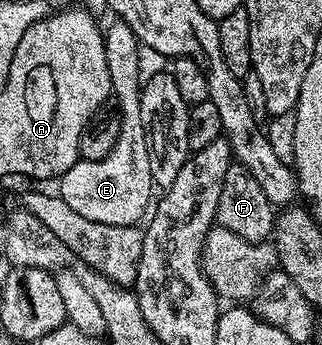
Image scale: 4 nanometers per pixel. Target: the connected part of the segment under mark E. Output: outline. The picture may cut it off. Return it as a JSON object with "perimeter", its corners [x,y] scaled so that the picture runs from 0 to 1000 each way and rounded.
{"perimeter":[[[360,55],[351,64],[339,84],[320,87],[320,101],[329,194],[342,194],[348,281],[363,304],[357,313],[373,342],[373,377],[354,426],[329,452],[301,467],[252,461],[230,484],[217,484],[217,496],[183,513],[180,565],[205,588],[205,600],[217,600],[217,612],[242,612],[255,635],[379,658],[422,652],[450,638],[478,583],[478,539],[466,507],[466,438],[441,357],[435,296],[441,226],[429,206],[429,148],[438,128],[388,61]]]}

